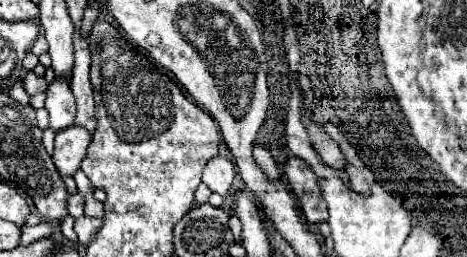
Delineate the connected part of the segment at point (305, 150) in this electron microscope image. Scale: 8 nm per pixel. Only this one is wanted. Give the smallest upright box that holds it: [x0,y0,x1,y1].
[287,81,349,186]

